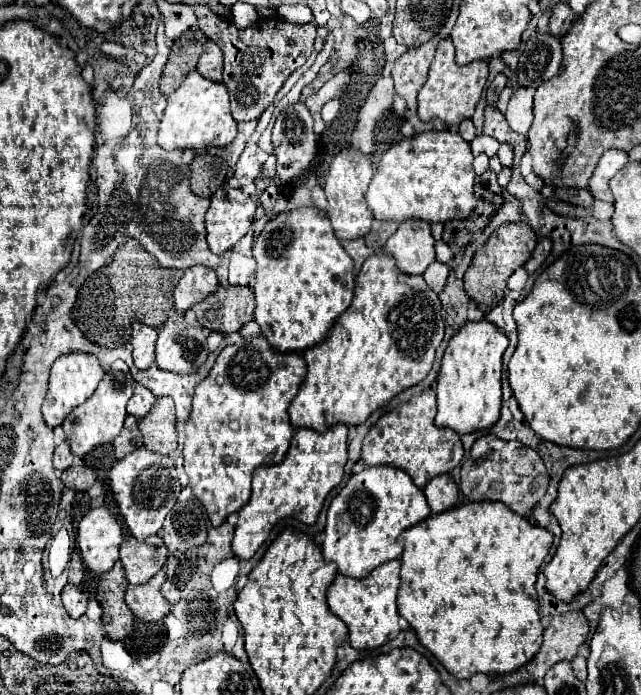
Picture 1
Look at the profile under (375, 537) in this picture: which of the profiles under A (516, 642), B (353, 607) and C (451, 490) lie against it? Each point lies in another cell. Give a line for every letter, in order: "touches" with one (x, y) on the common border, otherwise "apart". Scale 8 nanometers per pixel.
A: touches (404, 530)
B: touches (369, 573)
C: touches (426, 501)

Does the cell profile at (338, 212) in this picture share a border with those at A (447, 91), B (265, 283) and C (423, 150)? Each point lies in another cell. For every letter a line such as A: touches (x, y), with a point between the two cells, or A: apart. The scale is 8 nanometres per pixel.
A: apart
B: touches (333, 230)
C: touches (365, 197)

